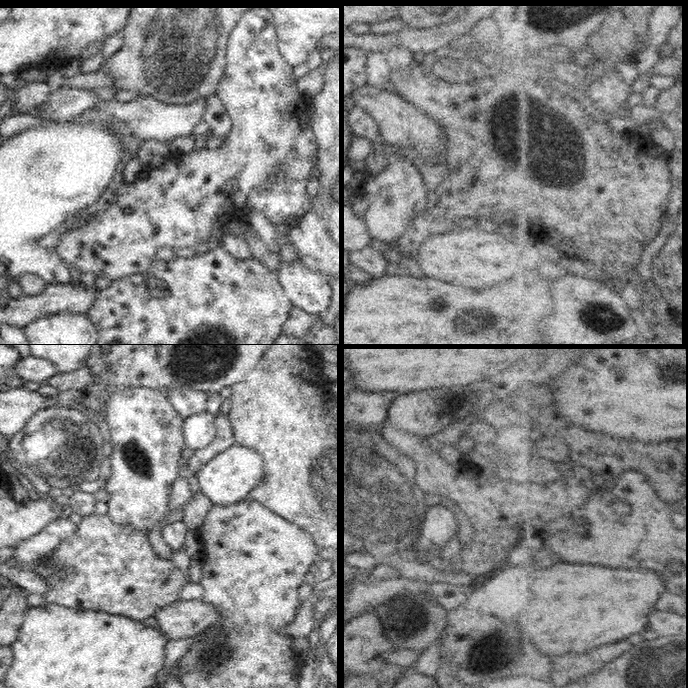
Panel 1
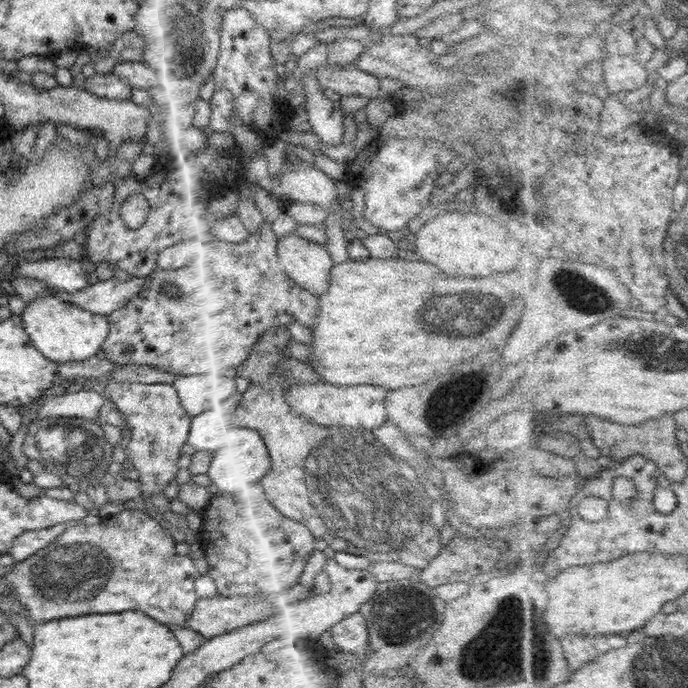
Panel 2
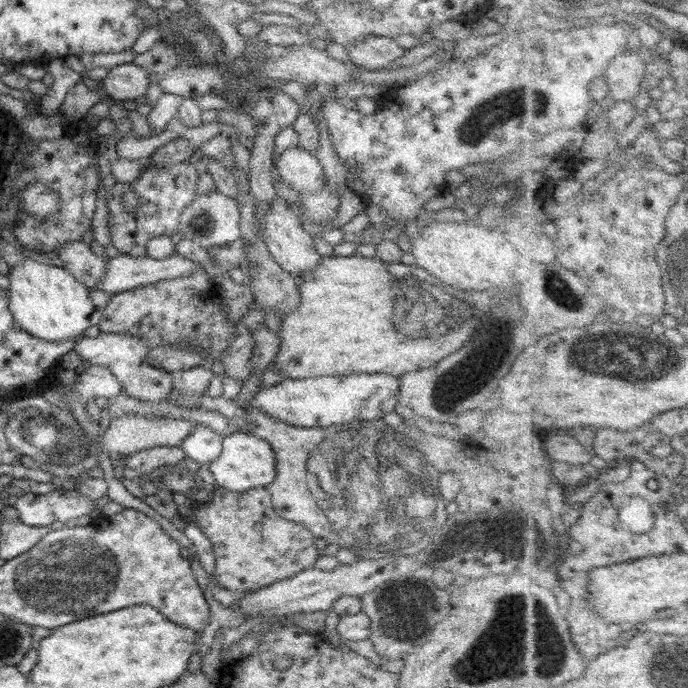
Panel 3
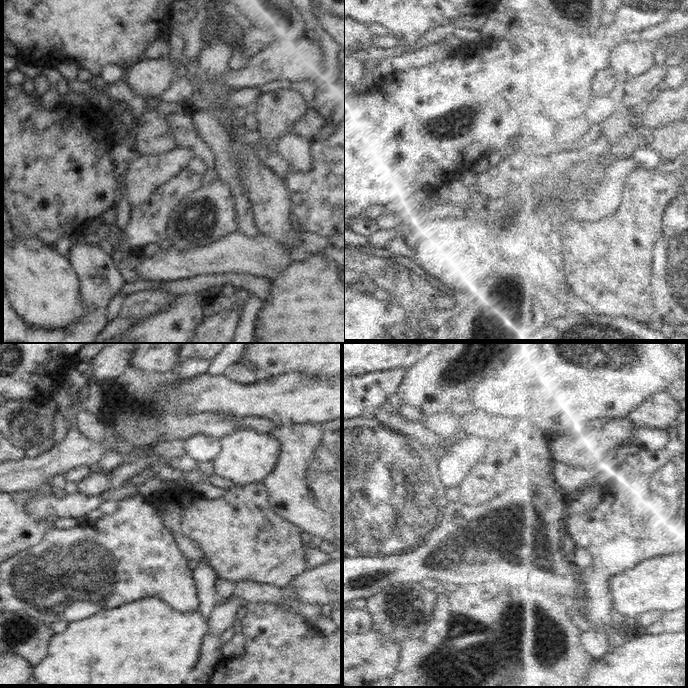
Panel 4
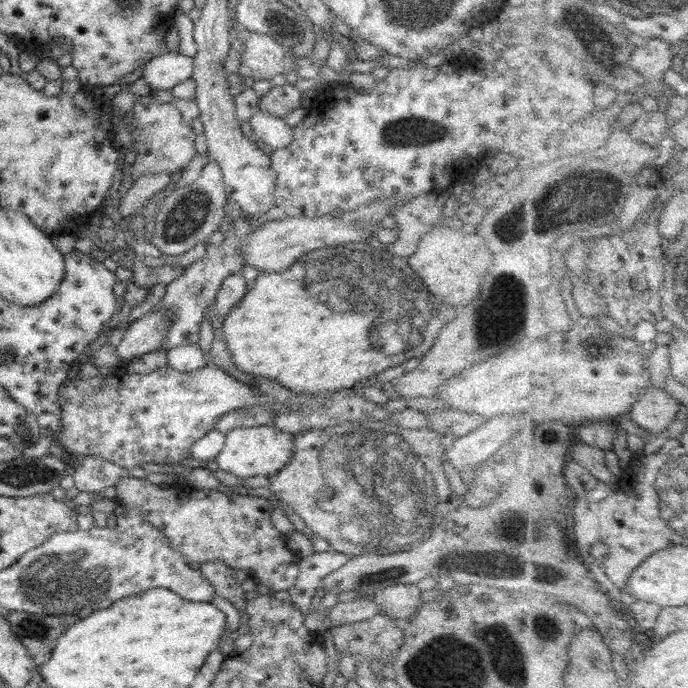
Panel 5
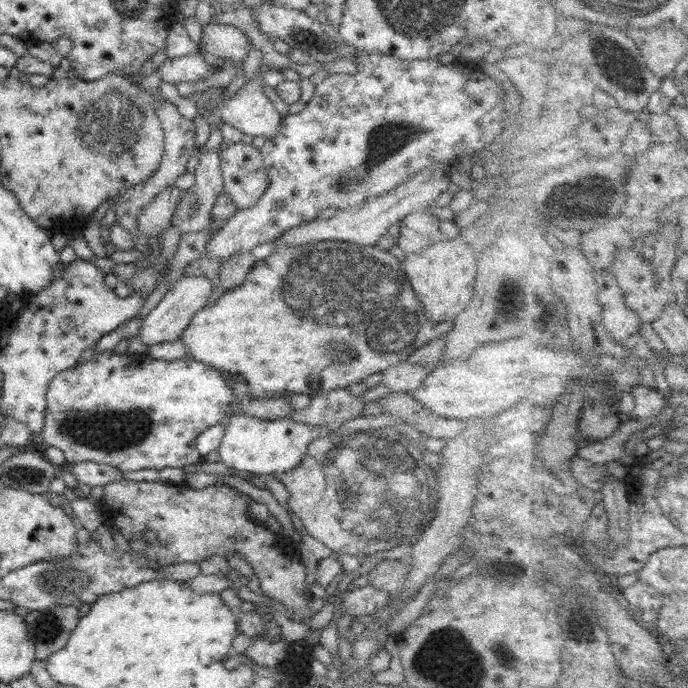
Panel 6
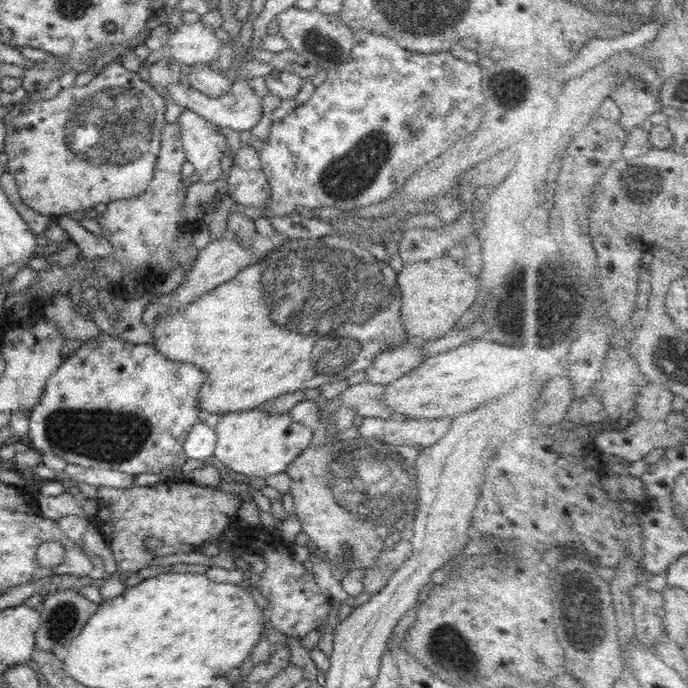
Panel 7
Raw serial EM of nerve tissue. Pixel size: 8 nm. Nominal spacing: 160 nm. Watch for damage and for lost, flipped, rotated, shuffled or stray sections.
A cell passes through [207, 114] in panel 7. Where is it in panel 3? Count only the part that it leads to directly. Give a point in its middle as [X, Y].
[300, 170]

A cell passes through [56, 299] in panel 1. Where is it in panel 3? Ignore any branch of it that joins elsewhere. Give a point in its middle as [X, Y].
[125, 273]

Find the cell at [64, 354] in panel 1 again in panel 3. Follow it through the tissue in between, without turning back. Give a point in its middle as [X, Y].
[52, 306]

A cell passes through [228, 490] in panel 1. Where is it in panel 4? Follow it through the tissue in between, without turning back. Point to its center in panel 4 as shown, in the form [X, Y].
[247, 457]

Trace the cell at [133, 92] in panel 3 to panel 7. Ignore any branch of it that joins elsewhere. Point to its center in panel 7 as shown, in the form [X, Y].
[211, 83]

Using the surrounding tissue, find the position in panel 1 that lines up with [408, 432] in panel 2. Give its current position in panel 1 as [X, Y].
[414, 426]

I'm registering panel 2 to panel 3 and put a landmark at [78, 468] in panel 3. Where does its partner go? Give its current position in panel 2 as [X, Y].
[85, 470]

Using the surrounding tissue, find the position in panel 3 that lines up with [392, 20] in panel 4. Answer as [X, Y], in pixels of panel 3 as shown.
[394, 28]

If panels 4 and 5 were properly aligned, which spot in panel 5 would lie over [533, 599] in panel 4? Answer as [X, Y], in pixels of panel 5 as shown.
[535, 599]

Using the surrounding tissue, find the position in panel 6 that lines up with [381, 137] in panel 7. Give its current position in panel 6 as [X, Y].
[381, 139]

